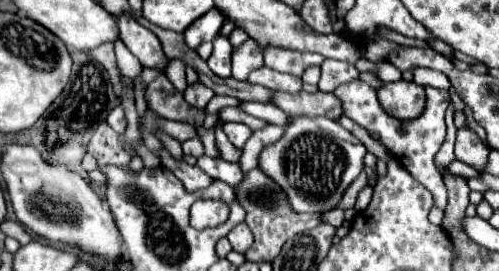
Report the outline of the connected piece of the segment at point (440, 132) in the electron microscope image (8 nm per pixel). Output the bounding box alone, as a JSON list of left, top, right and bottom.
[334,79,450,211]

